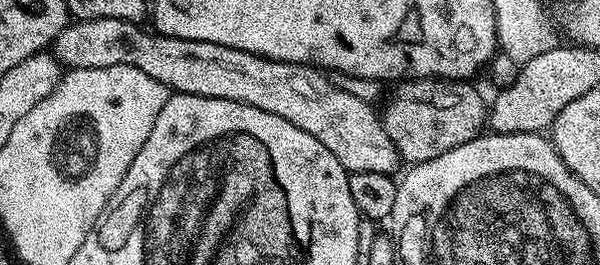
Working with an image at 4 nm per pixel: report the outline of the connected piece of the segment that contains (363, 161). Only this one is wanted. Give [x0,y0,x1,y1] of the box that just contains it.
[98,18,402,175]

